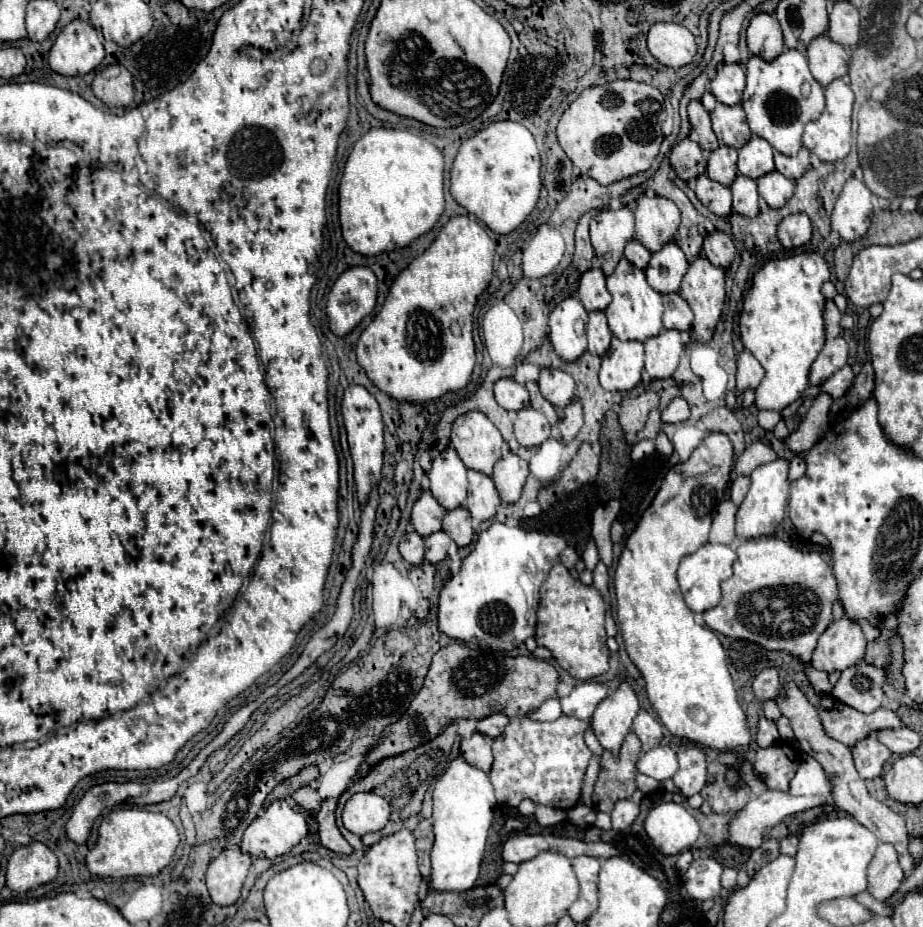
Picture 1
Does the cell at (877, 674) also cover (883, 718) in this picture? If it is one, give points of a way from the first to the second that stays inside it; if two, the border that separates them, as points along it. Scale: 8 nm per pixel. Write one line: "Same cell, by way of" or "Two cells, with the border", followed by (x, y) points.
Two cells, with the border (830, 694), (839, 702), (847, 704), (847, 706), (863, 712), (863, 714), (875, 712), (875, 710), (886, 705)

